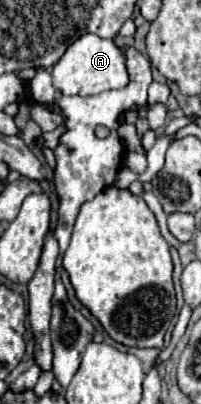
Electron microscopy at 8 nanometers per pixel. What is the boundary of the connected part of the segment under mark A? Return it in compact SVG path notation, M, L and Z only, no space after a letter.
M86 33L80 39L76 39L60 57L60 61L54 65L52 81L62 95L86 97L86 95L98 95L106 89L120 89L128 83L124 55L112 39L102 39L98 35Z

